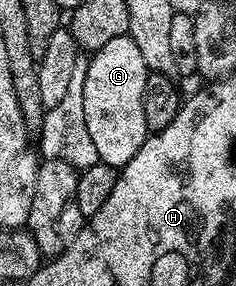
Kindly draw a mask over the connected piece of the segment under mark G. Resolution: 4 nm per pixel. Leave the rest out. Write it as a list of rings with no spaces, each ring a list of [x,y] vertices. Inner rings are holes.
[[[127,34],[102,44],[86,62],[84,88],[85,118],[90,137],[97,148],[99,161],[107,166],[123,168],[142,148],[150,133],[146,116],[142,112],[142,92],[146,92],[146,80],[150,73],[138,44]]]

